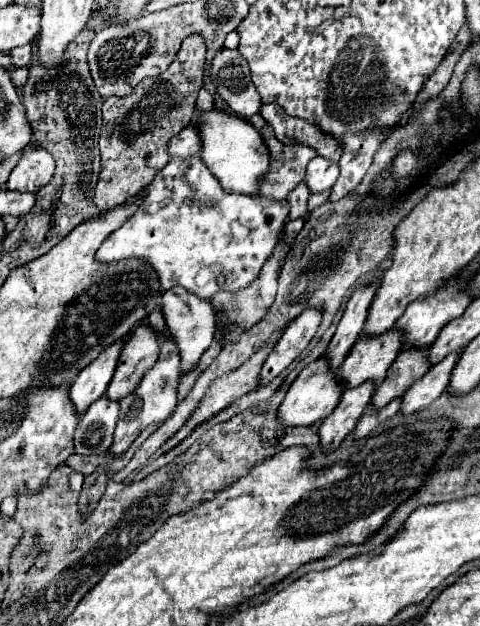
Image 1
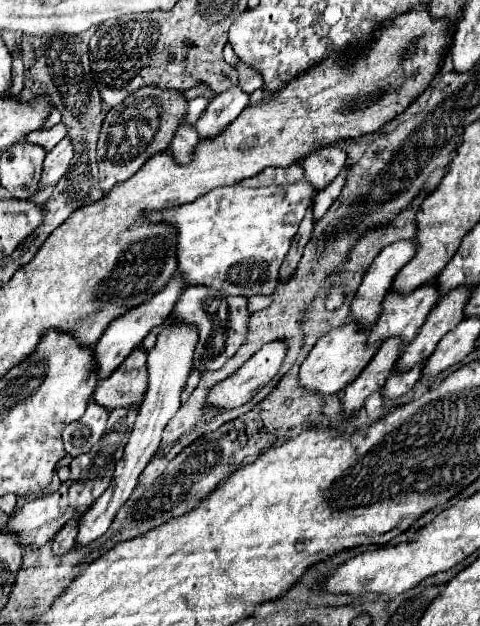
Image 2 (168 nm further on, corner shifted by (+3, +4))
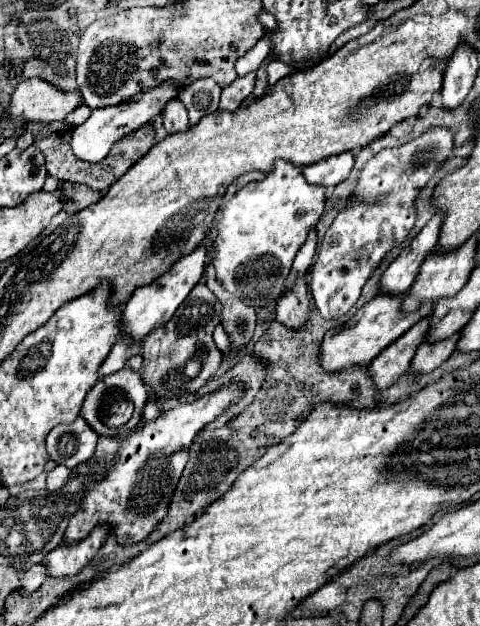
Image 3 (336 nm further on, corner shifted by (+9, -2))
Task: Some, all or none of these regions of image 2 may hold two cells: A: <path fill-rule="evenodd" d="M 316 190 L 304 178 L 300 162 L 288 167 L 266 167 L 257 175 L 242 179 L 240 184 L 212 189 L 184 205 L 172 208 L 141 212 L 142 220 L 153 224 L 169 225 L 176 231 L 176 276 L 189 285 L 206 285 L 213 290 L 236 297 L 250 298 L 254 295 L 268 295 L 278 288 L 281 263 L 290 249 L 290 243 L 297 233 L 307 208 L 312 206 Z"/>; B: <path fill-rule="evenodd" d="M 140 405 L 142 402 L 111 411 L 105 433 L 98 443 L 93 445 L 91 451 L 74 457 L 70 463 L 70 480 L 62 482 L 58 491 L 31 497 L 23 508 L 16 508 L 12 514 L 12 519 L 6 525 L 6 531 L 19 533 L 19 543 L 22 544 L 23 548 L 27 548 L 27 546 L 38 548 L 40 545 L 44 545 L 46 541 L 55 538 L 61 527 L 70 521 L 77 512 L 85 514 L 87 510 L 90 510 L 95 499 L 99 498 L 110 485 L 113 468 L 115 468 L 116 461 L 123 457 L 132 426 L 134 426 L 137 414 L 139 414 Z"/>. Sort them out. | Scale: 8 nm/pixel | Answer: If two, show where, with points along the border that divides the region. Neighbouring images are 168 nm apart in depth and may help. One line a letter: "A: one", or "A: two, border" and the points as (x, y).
A: two, border (304, 178), (286, 184), (269, 184), (258, 187), (247, 187), (240, 184)
B: one

